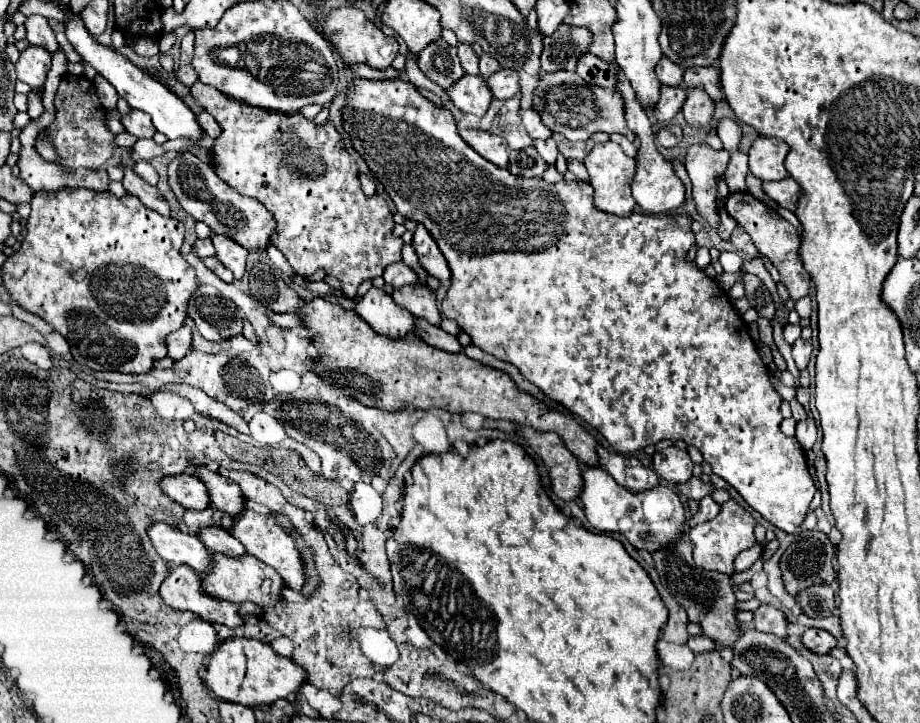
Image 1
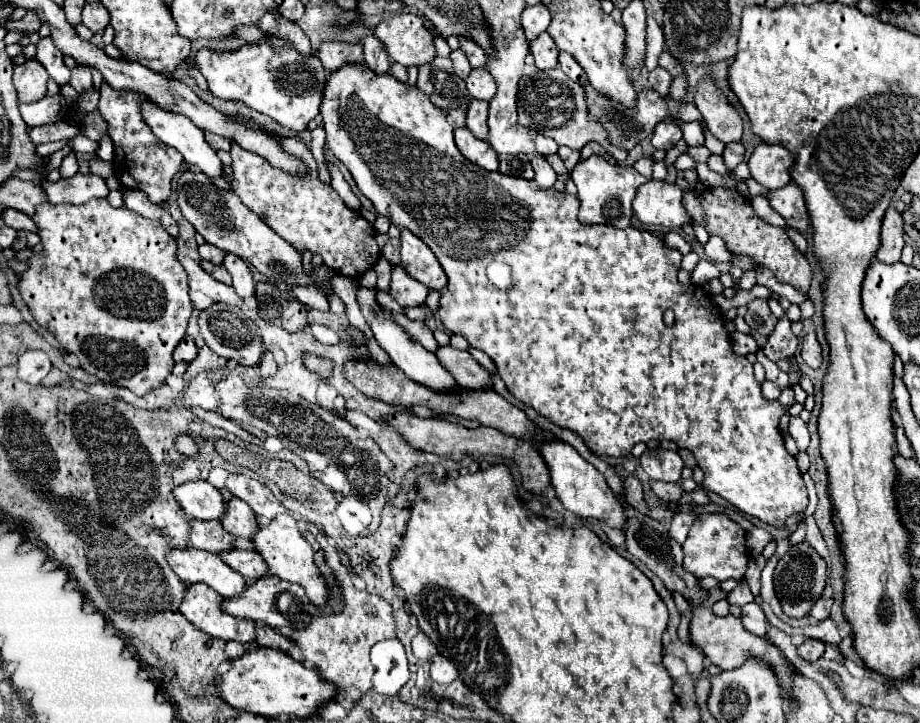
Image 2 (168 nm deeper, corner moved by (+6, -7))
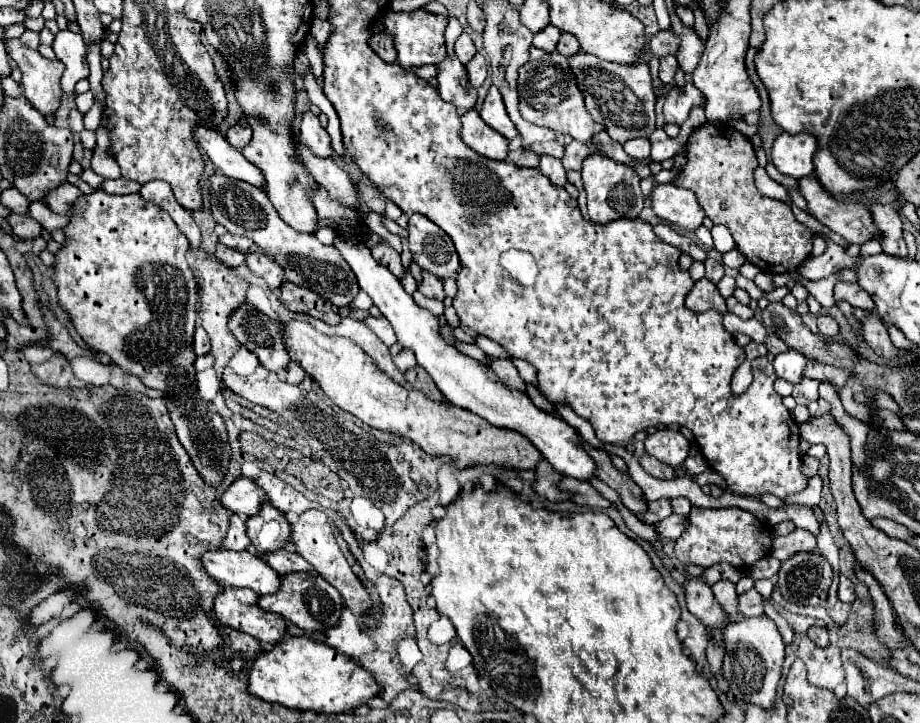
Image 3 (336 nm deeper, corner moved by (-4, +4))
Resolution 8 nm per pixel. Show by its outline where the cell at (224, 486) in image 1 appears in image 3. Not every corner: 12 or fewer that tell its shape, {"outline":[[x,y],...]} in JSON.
{"outline":[[265,502],[249,518],[247,536],[257,556],[285,548],[291,524]]}

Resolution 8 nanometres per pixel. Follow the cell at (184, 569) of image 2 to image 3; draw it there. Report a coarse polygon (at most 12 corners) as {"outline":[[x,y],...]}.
{"outline":[[209,550],[203,566],[221,588],[261,596],[281,576],[247,550]]}

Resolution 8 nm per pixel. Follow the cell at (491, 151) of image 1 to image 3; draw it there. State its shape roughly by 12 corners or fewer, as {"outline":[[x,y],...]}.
{"outline":[[475,108],[461,116],[461,140],[491,160],[507,158],[509,140]]}

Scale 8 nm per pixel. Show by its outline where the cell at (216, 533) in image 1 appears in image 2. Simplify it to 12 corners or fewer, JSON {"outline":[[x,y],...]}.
{"outline":[[227,549],[217,553],[247,583],[267,575],[257,551]]}

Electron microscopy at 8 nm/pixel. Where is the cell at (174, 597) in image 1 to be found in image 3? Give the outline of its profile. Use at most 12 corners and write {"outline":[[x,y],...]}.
{"outline":[[225,588],[215,598],[223,626],[277,644],[287,622],[267,614],[247,588]]}

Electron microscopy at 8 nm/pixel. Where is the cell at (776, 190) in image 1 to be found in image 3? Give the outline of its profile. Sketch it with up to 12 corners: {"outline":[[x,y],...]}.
{"outline":[[817,176],[801,178],[815,218],[849,244],[879,238],[873,214],[839,202]]}

